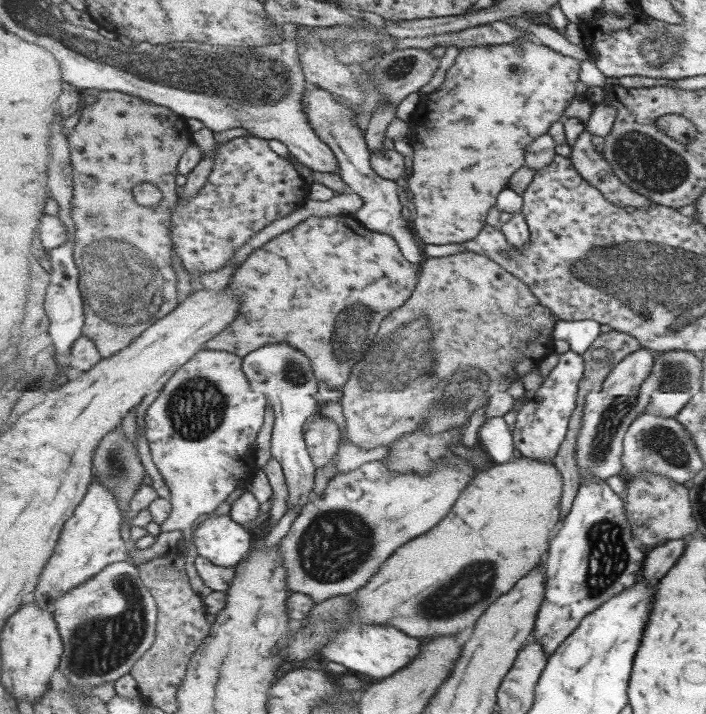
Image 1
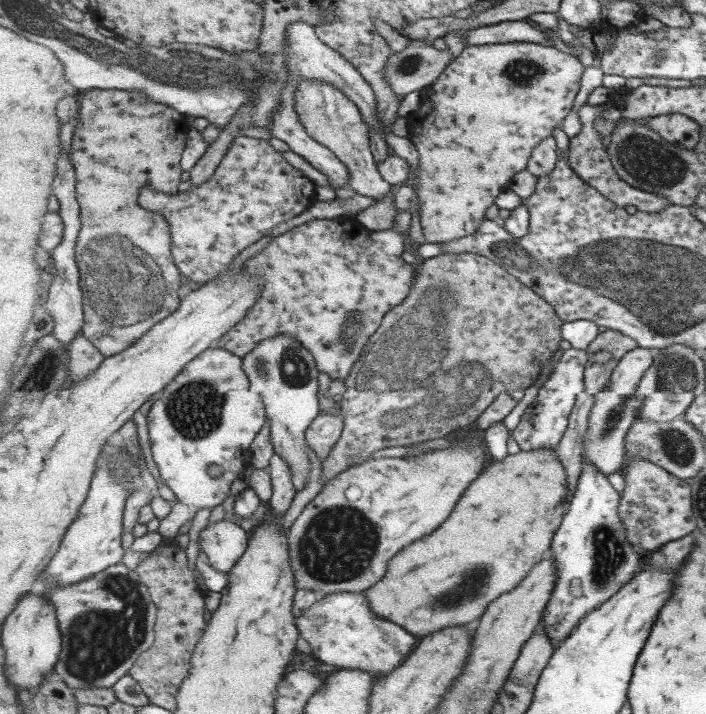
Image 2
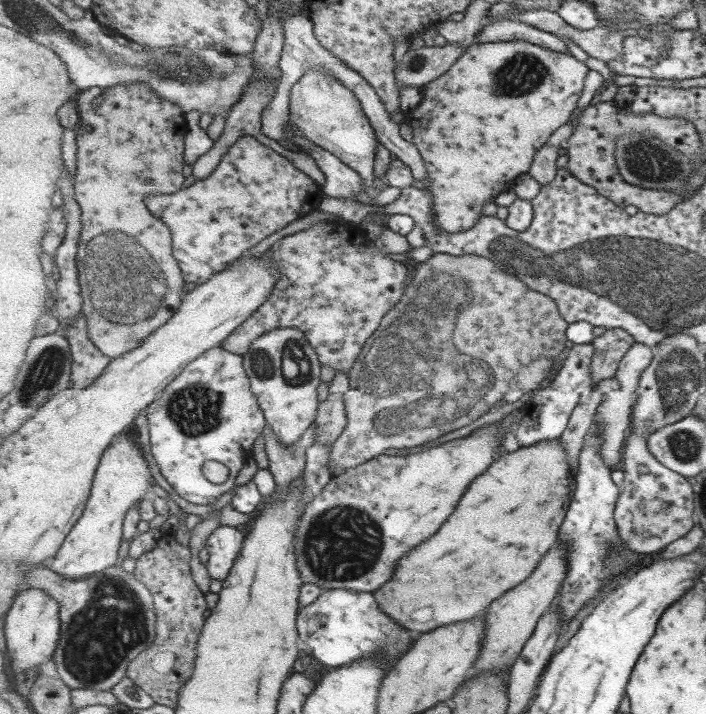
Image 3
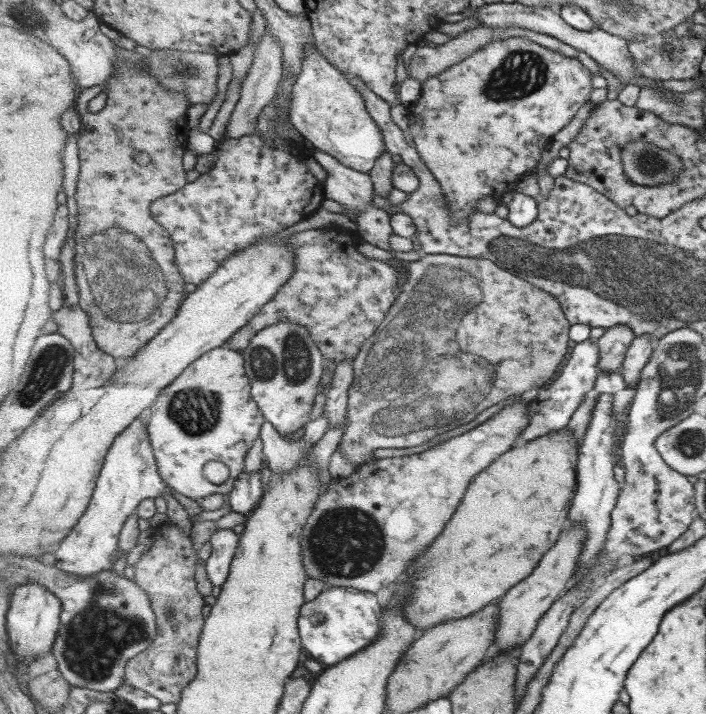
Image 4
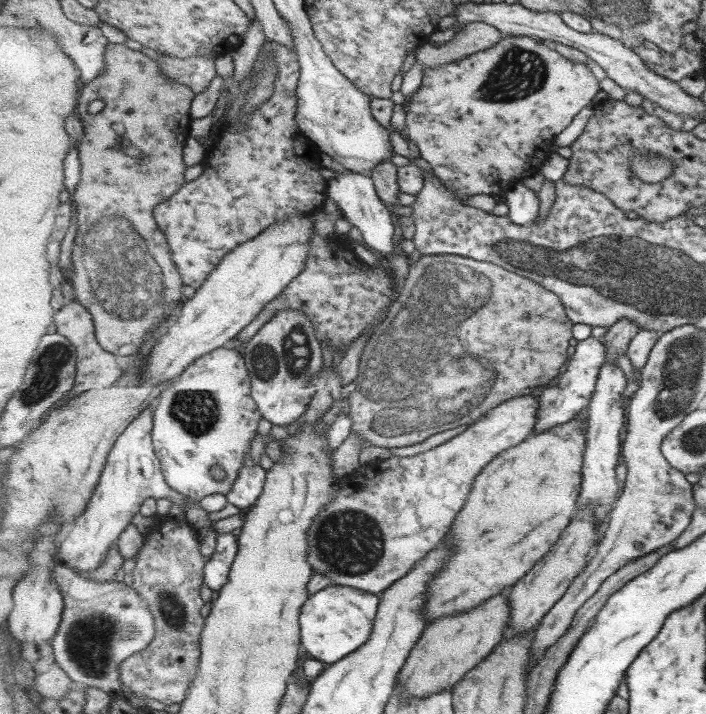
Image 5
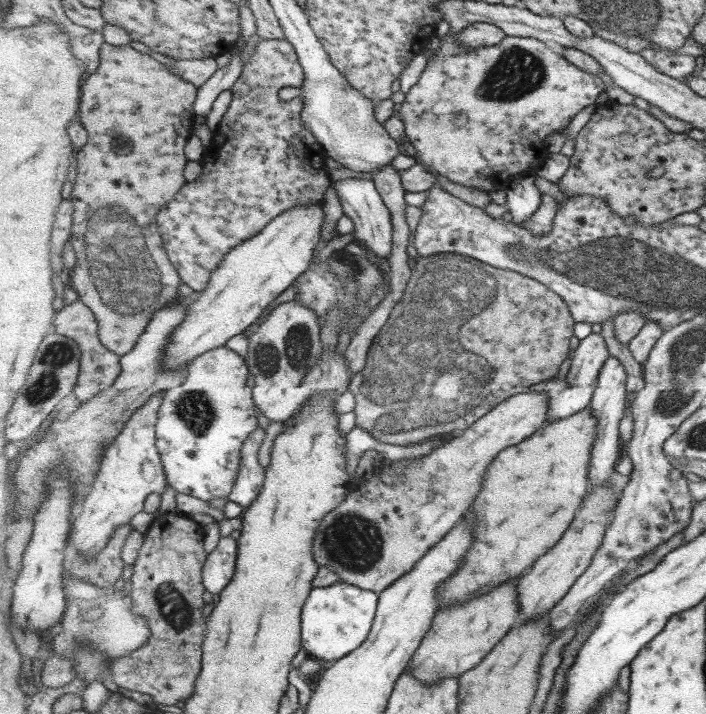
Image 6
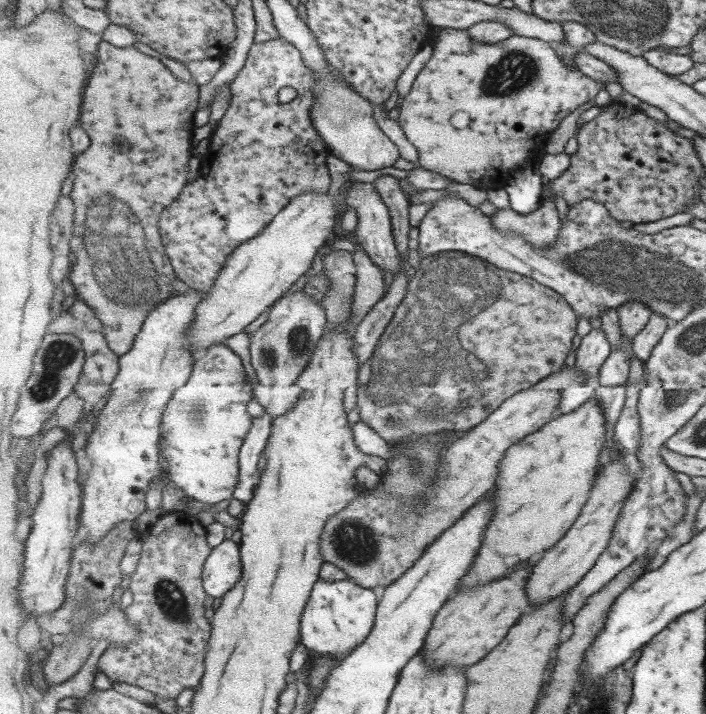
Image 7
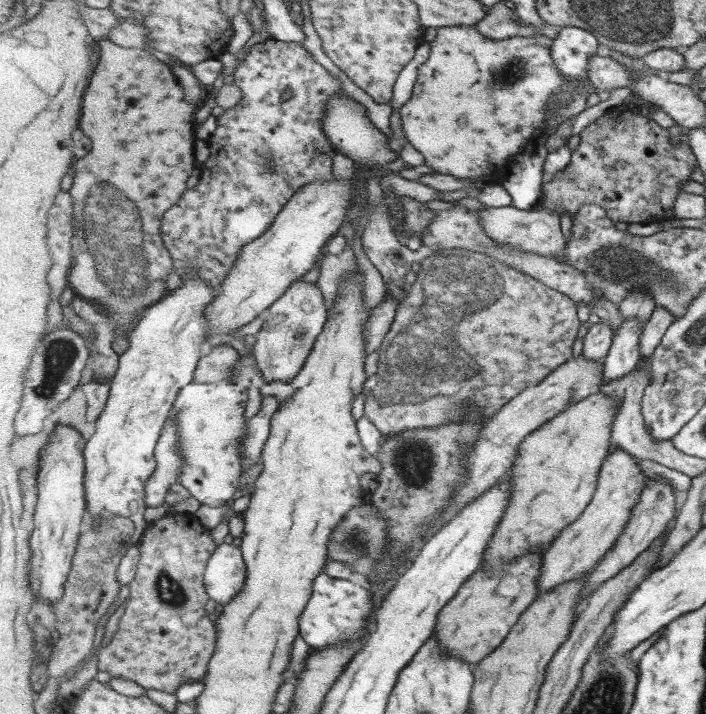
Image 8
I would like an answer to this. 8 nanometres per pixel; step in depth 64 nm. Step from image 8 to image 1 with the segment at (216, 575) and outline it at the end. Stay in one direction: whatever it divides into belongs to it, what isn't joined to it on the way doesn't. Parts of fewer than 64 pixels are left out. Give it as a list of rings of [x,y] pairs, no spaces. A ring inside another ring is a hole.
[[[230,514],[209,515],[196,529],[194,544],[197,554],[217,566],[236,566],[248,557],[255,538],[250,530],[235,522]]]

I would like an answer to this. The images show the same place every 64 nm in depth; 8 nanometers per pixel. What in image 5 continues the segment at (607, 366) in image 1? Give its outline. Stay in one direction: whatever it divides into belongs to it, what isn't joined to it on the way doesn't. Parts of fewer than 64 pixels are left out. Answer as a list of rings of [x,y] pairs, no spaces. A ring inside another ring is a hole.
[[[621,318],[616,325],[611,326],[602,338],[605,344],[605,352],[607,352],[605,364],[619,366],[621,354],[628,354],[631,342],[639,332],[639,326],[631,319]]]

